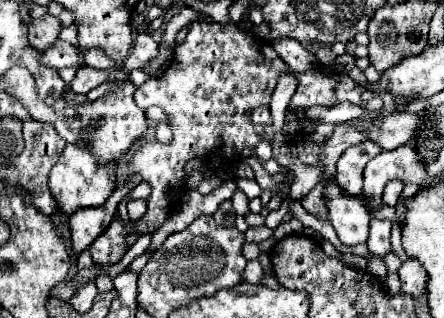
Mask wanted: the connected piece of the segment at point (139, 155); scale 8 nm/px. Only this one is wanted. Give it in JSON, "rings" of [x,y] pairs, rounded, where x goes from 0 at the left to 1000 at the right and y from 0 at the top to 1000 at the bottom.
{"rings":[[[432,69],[432,75],[423,75],[423,107],[419,107],[414,132],[405,132],[396,145],[392,182],[387,182],[383,208],[369,220],[369,233],[360,233],[356,245],[338,245],[302,289],[302,314],[306,314],[311,340],[360,333],[374,352],[378,384],[383,384],[387,415],[392,415],[392,434],[383,453],[351,453],[351,440],[333,440],[329,453],[320,453],[315,465],[302,472],[302,484],[288,509],[288,535],[284,535],[288,560],[315,553],[342,591],[338,616],[329,623],[333,629],[329,673],[311,692],[279,698],[270,686],[270,673],[261,667],[248,711],[203,774],[203,799],[207,799],[207,818],[216,830],[270,824],[288,786],[284,748],[293,730],[306,723],[315,742],[338,742],[347,723],[356,723],[383,686],[392,642],[414,616],[419,560],[437,535],[450,535],[455,522],[473,522],[486,541],[491,535],[523,535],[541,516],[545,478],[554,465],[572,472],[590,440],[604,440],[604,447],[617,440],[613,390],[595,396],[590,421],[577,421],[577,390],[568,384],[568,346],[581,333],[608,327],[608,308],[613,308],[613,289],[622,277],[631,233],[662,233],[667,239],[667,226],[653,220],[653,208],[617,164],[608,135],[565,116],[556,101],[541,94],[532,72]]]}

